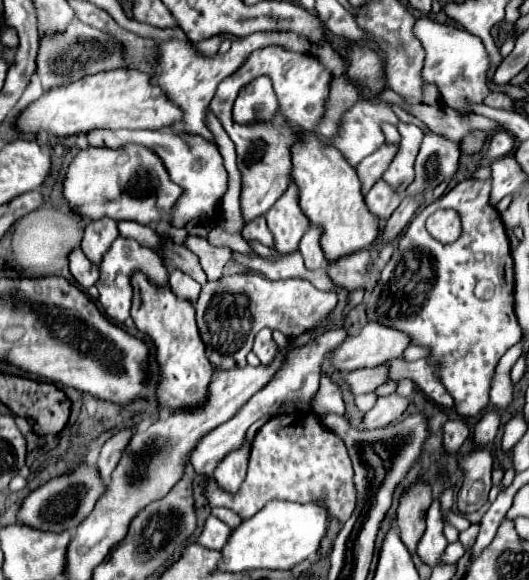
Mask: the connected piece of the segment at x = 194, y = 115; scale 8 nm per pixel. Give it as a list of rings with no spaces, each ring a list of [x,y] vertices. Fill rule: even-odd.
[[[256,31],[256,33],[246,35],[246,37],[236,37],[226,55],[214,55],[210,59],[198,55],[192,49],[192,45],[186,41],[174,41],[174,39],[172,41],[158,41],[160,65],[158,65],[156,73],[160,77],[160,89],[184,113],[180,121],[174,121],[174,125],[170,125],[170,129],[174,133],[200,135],[200,137],[206,137],[206,141],[214,143],[214,135],[206,125],[206,113],[208,113],[208,105],[214,97],[214,89],[218,87],[218,81],[222,81],[222,77],[228,77],[228,73],[234,73],[234,69],[238,69],[242,65],[242,61],[246,61],[246,57],[252,51],[256,51],[260,47],[268,47],[268,45],[282,45],[282,47],[298,51],[298,53],[310,51],[310,41],[306,41],[302,35],[298,35],[294,31]]]

